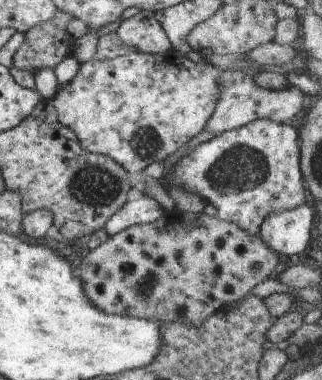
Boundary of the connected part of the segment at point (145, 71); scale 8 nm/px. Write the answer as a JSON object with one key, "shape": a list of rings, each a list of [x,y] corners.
{"shape":[[[173,49],[160,54],[133,52],[101,61],[91,58],[80,63],[73,79],[56,90],[49,103],[56,111],[57,121],[75,134],[81,149],[109,157],[127,173],[137,173],[151,163],[169,160],[171,153],[204,130],[220,92],[220,73],[215,66],[193,63]]]}

